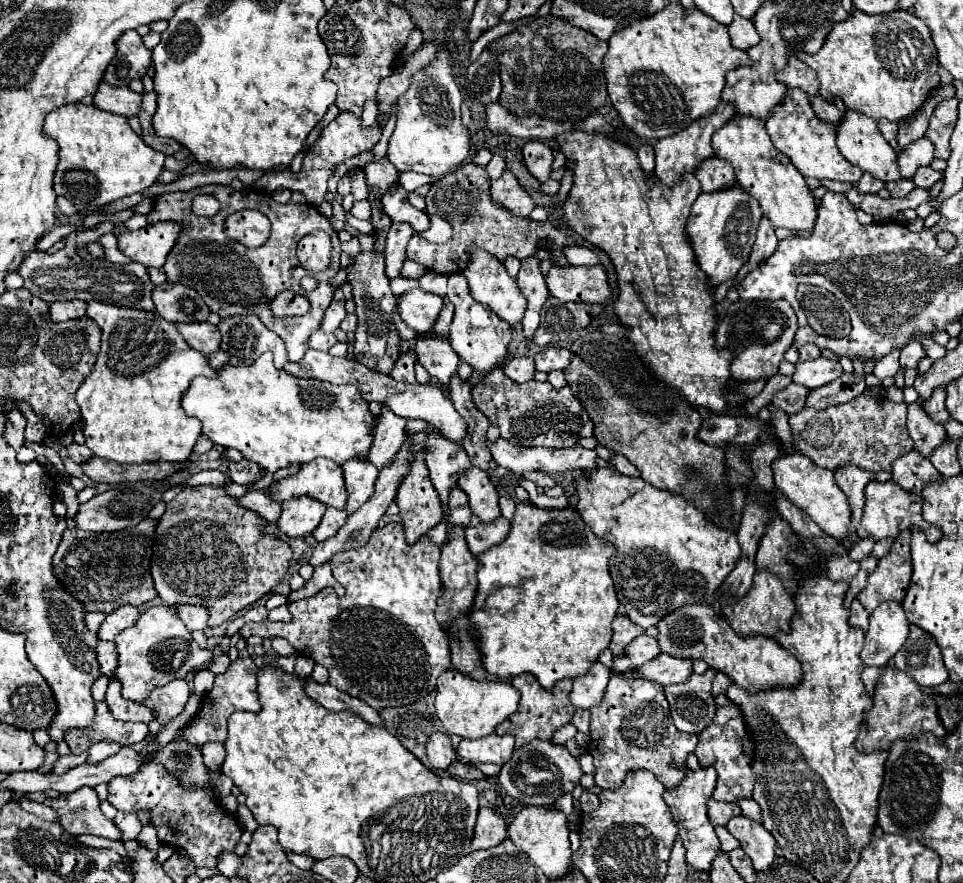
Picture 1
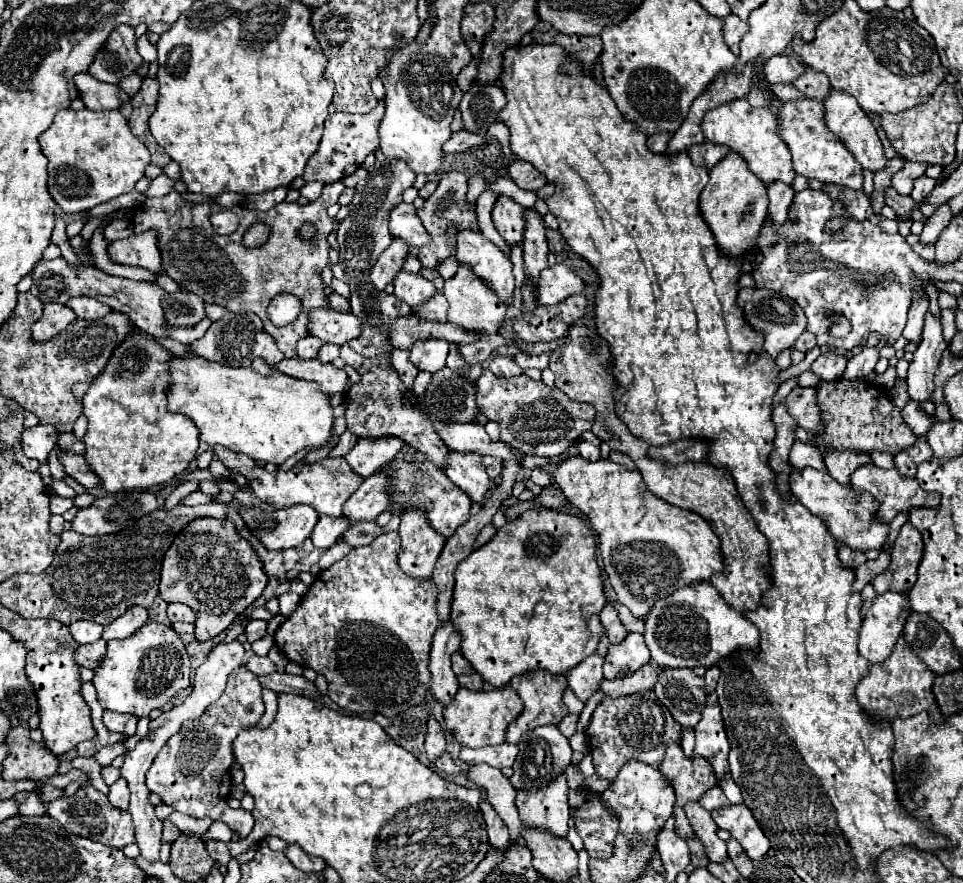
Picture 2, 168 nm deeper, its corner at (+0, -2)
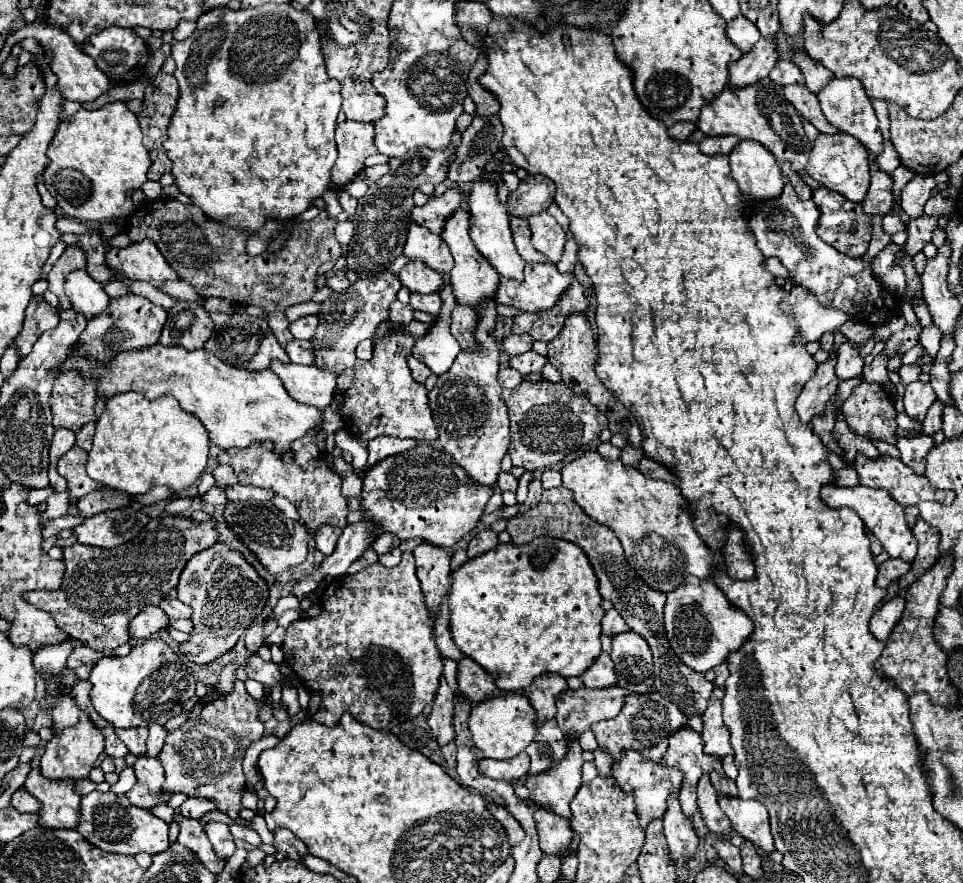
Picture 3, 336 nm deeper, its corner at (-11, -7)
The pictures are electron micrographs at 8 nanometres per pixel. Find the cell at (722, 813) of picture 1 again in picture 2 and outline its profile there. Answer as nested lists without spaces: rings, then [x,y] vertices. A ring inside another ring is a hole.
[[[713,787],[709,791],[705,791],[699,799],[699,803],[707,809],[707,811],[713,811],[713,809],[719,809],[719,807],[727,807],[729,805],[729,799],[725,797],[725,793],[719,789],[719,787]]]

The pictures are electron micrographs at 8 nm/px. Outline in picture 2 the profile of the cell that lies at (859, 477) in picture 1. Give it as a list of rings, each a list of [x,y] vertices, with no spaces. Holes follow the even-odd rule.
[[[831,449],[829,453],[823,455],[823,461],[825,461],[829,475],[841,481],[841,485],[847,485],[851,473],[857,467],[871,463],[871,457],[867,453],[857,453],[851,449]]]

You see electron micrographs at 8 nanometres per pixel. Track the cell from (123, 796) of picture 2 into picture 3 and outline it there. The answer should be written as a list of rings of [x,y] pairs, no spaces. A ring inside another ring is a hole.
[[[138,781],[136,786],[132,788],[132,790],[128,790],[126,792],[126,798],[134,804],[134,806],[138,806],[138,808],[152,808],[154,804],[167,803],[168,798],[174,794],[173,791],[164,791],[161,790],[159,795],[150,794],[148,792],[148,788],[146,786],[142,786]]]

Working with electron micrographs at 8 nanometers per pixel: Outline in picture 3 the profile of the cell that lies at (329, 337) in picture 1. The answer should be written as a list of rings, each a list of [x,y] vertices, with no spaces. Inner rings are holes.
[[[294,340],[286,346],[286,354],[290,356],[290,362],[294,364],[312,364],[316,360],[312,342],[308,340]]]

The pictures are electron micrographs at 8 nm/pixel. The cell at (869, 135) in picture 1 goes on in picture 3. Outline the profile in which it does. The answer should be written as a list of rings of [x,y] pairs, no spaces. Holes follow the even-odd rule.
[[[832,78],[832,82],[818,94],[818,100],[826,120],[832,126],[836,126],[840,132],[846,132],[858,138],[870,154],[878,156],[882,152],[882,134],[878,128],[878,118],[874,114],[874,108],[868,96],[864,94],[864,88],[860,86],[860,82],[856,82],[856,78]]]

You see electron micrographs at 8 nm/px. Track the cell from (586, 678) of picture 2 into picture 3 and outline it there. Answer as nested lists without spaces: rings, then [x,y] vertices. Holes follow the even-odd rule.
[[[604,652],[598,656],[594,666],[590,670],[586,670],[580,678],[582,678],[586,688],[610,688],[618,680],[616,672],[614,672],[614,666],[612,666],[612,660]]]

